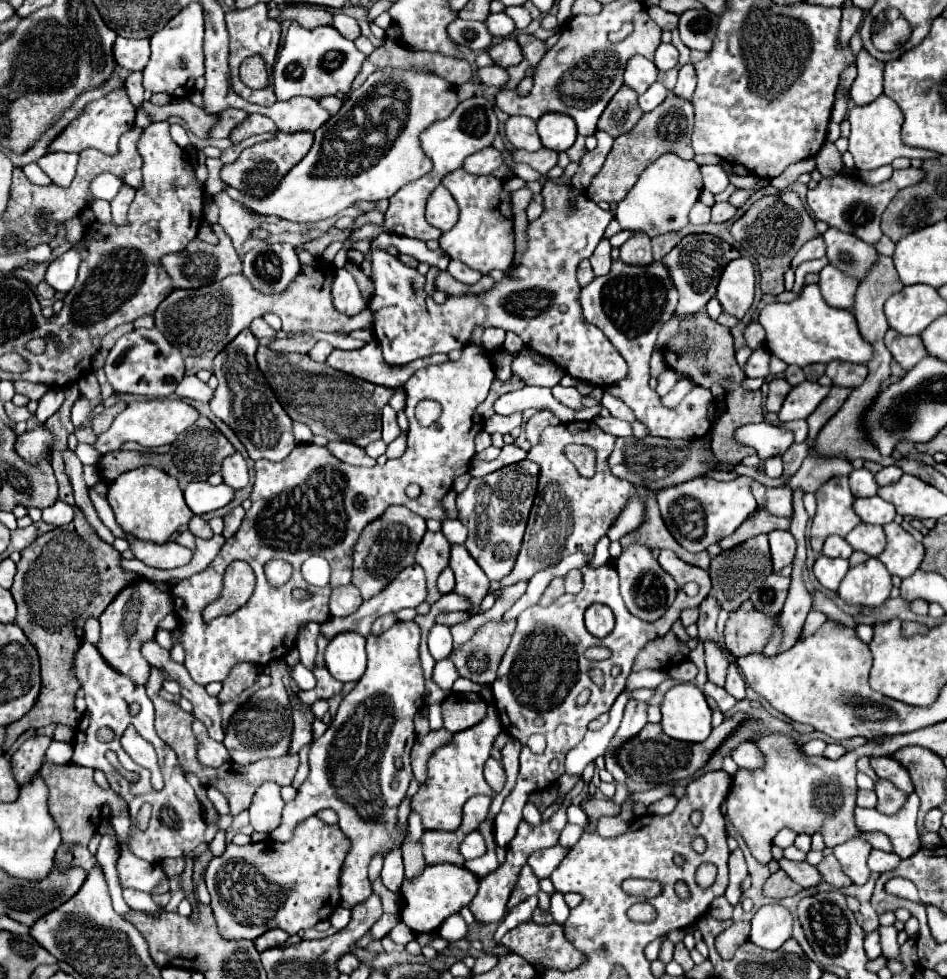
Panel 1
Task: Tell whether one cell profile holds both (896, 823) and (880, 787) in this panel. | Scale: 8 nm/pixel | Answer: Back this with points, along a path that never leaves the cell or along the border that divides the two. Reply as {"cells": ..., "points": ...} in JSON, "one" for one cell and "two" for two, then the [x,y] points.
{"cells":"two","points":[[876,809],[879,812],[888,815],[897,813],[901,809],[901,806],[905,804],[906,799],[908,797]]}

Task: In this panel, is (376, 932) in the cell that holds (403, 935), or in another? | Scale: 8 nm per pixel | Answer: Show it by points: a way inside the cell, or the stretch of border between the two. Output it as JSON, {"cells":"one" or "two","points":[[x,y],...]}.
{"cells":"two","points":[[388,936],[391,933],[392,929],[398,924],[400,920]]}

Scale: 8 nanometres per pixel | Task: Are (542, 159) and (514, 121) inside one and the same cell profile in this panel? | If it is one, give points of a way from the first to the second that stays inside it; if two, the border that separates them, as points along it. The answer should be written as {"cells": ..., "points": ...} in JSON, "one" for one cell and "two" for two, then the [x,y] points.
{"cells":"two","points":[[512,148],[525,149],[529,152],[537,152],[537,150],[540,150],[543,147]]}

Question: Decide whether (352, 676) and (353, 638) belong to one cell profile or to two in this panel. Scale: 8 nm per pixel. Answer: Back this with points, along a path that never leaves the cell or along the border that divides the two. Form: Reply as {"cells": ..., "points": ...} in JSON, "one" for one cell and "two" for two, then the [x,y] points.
{"cells":"one","points":[[352,670]]}

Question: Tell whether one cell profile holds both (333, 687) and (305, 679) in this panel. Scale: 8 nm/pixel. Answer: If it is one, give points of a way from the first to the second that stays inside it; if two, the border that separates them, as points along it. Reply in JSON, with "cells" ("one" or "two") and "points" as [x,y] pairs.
{"cells":"two","points":[[301,691],[313,690],[313,688],[315,688],[316,686],[316,678],[313,672],[311,672],[311,670]]}

